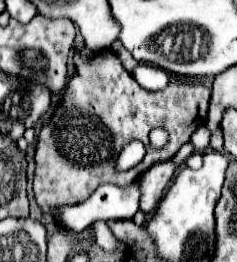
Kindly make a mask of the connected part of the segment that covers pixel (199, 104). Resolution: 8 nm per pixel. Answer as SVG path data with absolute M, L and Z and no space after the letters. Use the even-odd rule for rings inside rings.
M100 52L86 62L82 62L80 56L74 56L74 64L76 76L68 82L62 102L38 134L34 194L44 212L50 212L50 206L84 202L106 182L128 186L152 164L170 160L180 146L190 140L196 126L200 122L204 124L208 112L206 104L210 100L210 88L202 84L170 82L168 88L160 92L144 90L112 52ZM152 128L164 128L168 132L168 144L164 148L156 150L150 146L148 134ZM130 140L142 140L148 152L138 166L116 172L114 160Z

